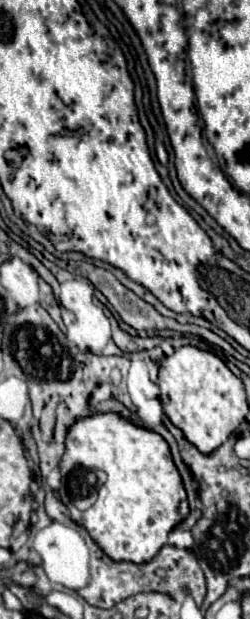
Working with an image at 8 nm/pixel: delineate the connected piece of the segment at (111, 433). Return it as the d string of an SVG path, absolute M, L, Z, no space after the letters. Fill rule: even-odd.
M109 412L75 422L67 432L65 446L67 450L61 458L61 474L65 486L85 486L87 476L97 476L99 480L99 472L105 474L105 480L101 484L97 482L95 486L97 490L95 502L83 512L77 512L73 508L73 516L79 518L77 522L87 528L91 538L101 546L101 550L111 560L133 564L151 562L151 558L155 558L155 554L159 554L159 550L167 544L169 532L189 516L187 494L181 476L173 464L167 442L157 432L137 428L129 420L123 420L121 416Z

